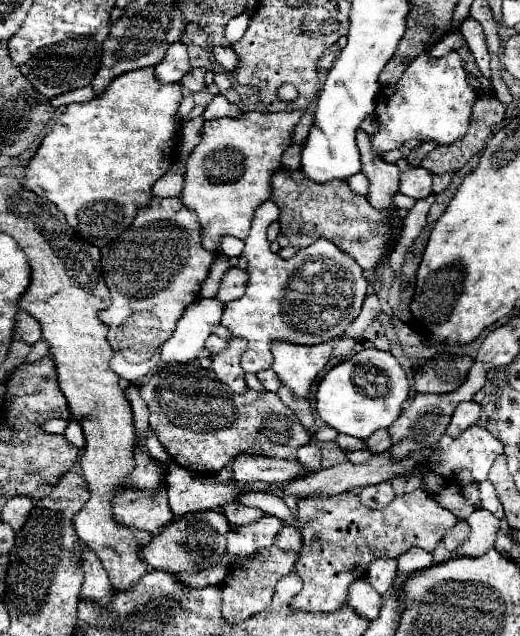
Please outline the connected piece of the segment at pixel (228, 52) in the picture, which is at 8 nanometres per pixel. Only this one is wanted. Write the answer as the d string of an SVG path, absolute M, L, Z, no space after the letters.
M215 46L213 56L215 56L217 64L229 74L233 74L239 68L239 56L235 54L235 50L231 50L231 46L227 46L227 48L225 46Z

